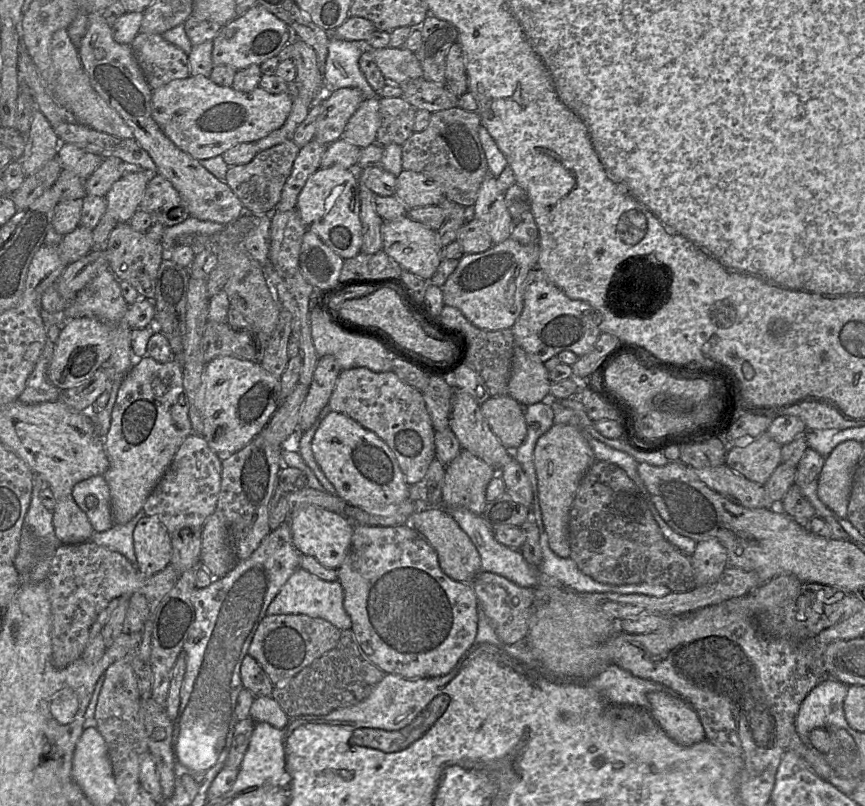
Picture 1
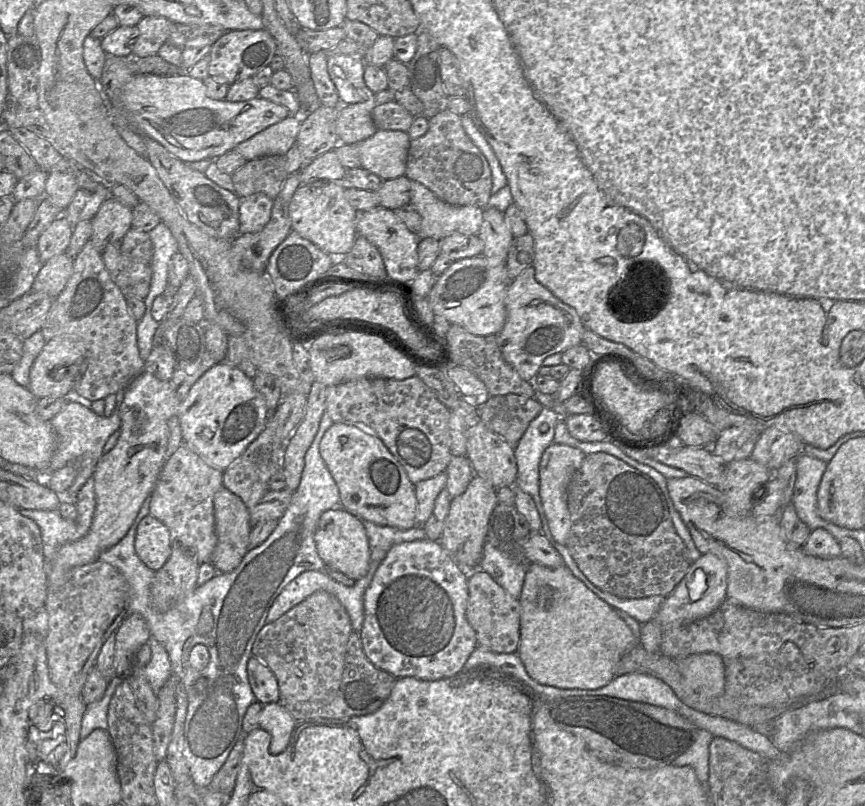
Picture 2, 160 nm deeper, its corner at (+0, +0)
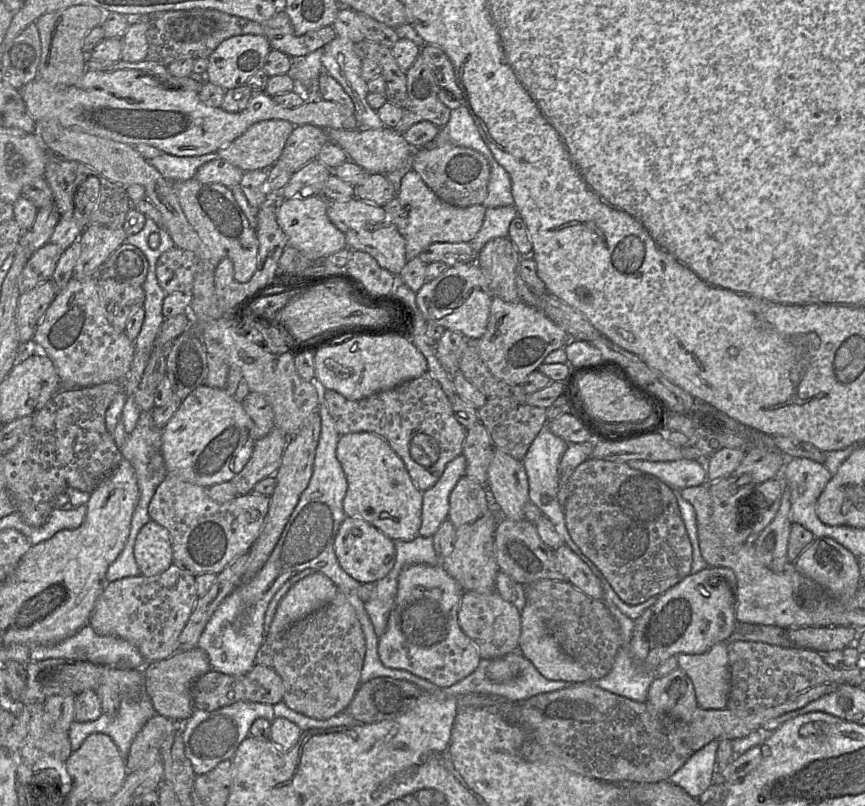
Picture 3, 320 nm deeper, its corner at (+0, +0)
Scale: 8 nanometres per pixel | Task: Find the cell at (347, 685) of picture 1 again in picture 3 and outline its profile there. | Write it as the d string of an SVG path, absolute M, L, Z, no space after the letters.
M380 676L360 684L345 711L357 723L391 720L407 712L422 692L409 681Z

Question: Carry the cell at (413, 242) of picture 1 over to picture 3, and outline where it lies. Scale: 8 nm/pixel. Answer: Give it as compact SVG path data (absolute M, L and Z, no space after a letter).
M357 197L345 202L328 201L327 216L345 235L348 248L368 253L380 267L388 270L393 275L399 275L408 262L405 238L398 232L383 207L365 202Z

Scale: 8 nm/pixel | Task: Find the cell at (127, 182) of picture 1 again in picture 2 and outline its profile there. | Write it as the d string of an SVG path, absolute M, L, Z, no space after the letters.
M109 197L91 219L92 235L90 240L103 252L110 243L120 243L132 227L132 209Z

